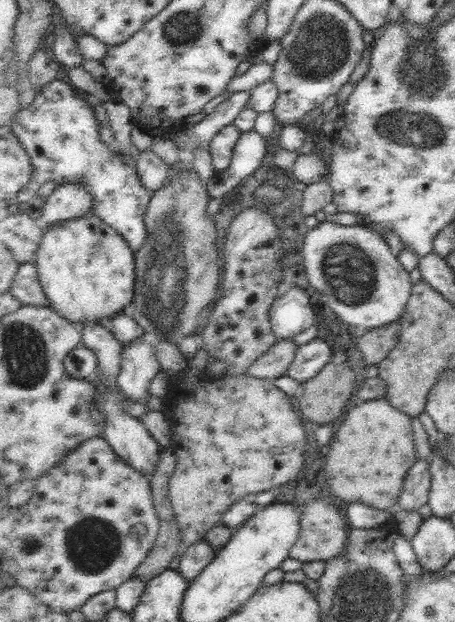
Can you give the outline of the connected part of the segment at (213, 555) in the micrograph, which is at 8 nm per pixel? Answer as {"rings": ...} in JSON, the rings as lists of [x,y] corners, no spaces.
{"rings":[[[207,539],[191,545],[181,556],[180,570],[189,582],[197,580],[203,571],[217,558],[219,550]]]}

